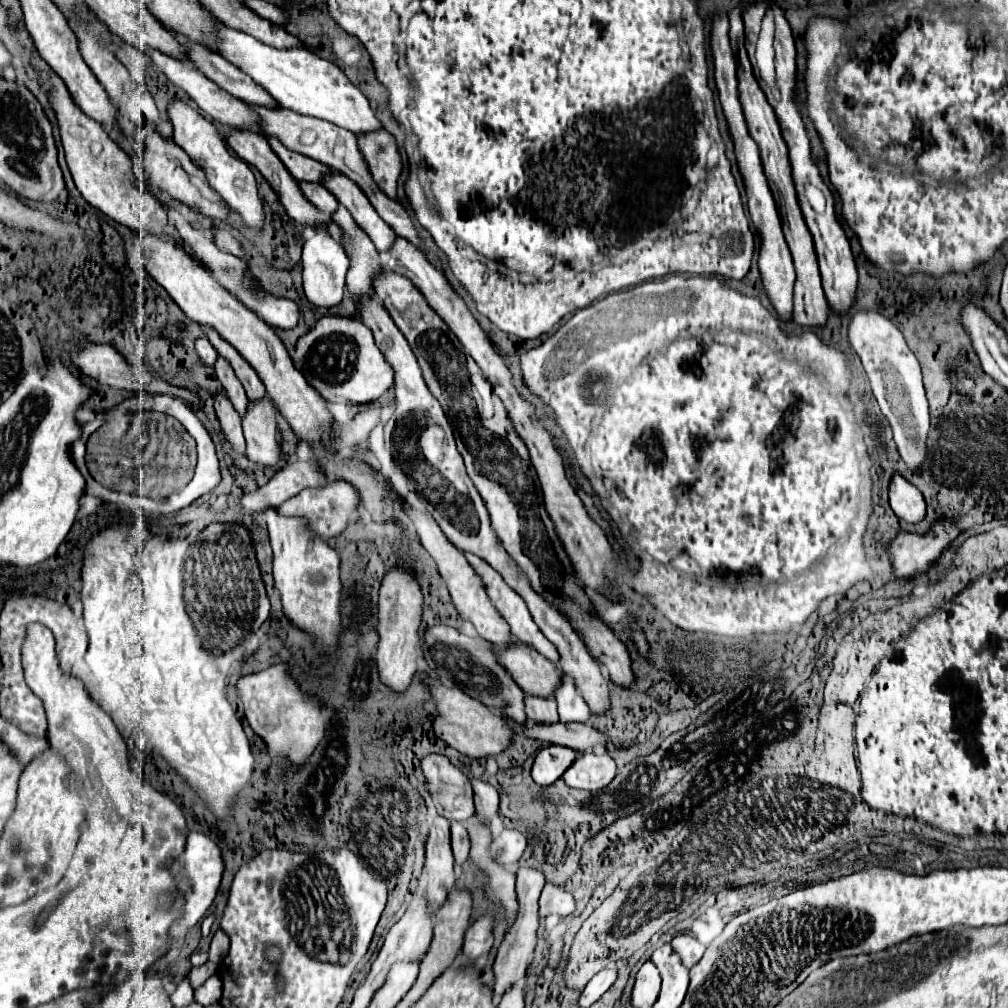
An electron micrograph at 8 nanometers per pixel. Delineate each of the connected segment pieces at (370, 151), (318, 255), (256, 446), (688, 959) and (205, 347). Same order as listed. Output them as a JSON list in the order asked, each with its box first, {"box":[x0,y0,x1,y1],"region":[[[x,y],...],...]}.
[{"box":[357,129,401,199],"region":[[[383,129],[371,133],[359,133],[357,145],[377,187],[395,199],[397,179],[401,173],[401,157],[397,153],[393,135],[389,135]]]},{"box":[303,225,349,307],"region":[[[319,225],[303,243],[303,287],[307,299],[317,307],[339,305],[345,293],[345,273],[349,269],[347,255],[337,239],[331,237],[327,225]]]},{"box":[243,397,281,467],"region":[[[267,397],[263,401],[249,403],[247,415],[243,417],[247,457],[261,467],[273,467],[279,463],[281,449],[277,443],[275,421],[277,421],[277,411]]]},{"box":[671,935,705,969],"region":[[[691,935],[673,937],[671,947],[675,949],[675,953],[679,953],[679,957],[687,969],[691,969],[703,957],[703,951],[705,951],[705,947],[697,939],[693,939]]]},{"box":[195,337,217,365],"region":[[[199,337],[197,341],[195,341],[195,349],[197,349],[197,355],[207,363],[207,365],[215,365],[215,361],[217,361],[217,351],[215,351],[215,347],[207,341],[207,337]]]}]

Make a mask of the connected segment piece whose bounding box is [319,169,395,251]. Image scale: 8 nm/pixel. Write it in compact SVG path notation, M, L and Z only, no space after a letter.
M335 169L335 177L327 177L327 181L319 181L319 183L321 183L323 187L327 187L327 189L333 193L333 197L335 197L341 205L345 205L345 207L349 209L349 213L353 215L353 219L357 221L357 225L371 237L371 241L375 243L375 247L377 247L379 251L385 251L385 249L391 247L391 243L395 241L395 231L375 213L373 205L367 201L367 195L359 189L359 185L355 185L351 179L347 179L345 173L337 173L337 169Z

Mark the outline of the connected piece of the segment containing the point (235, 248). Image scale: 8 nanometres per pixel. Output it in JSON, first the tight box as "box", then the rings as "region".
{"box":[213,225,245,259],"region":[[[213,225],[213,229],[215,229],[215,241],[217,241],[219,249],[223,249],[223,251],[227,251],[227,253],[233,253],[233,255],[237,255],[237,257],[241,257],[241,259],[245,259],[245,251],[243,251],[243,247],[239,245],[239,241],[235,241],[227,231],[221,231],[221,229],[217,229],[215,225]]]}

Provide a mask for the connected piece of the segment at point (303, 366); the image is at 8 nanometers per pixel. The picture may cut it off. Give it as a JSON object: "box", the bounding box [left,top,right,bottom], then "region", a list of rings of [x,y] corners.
{"box":[291,317,393,405],"region":[[[323,317],[317,325],[297,341],[295,353],[291,355],[293,365],[305,377],[309,385],[313,385],[321,397],[329,403],[345,403],[345,405],[365,405],[377,401],[391,385],[393,385],[393,369],[377,349],[373,341],[373,333],[359,321],[345,319],[345,317]]]}

